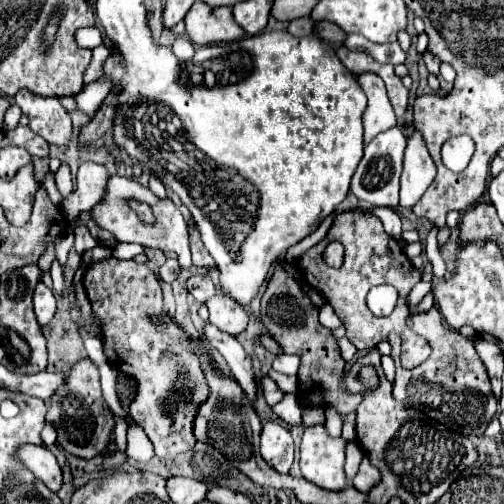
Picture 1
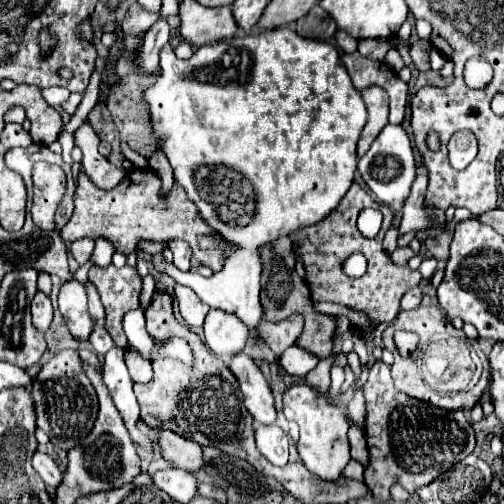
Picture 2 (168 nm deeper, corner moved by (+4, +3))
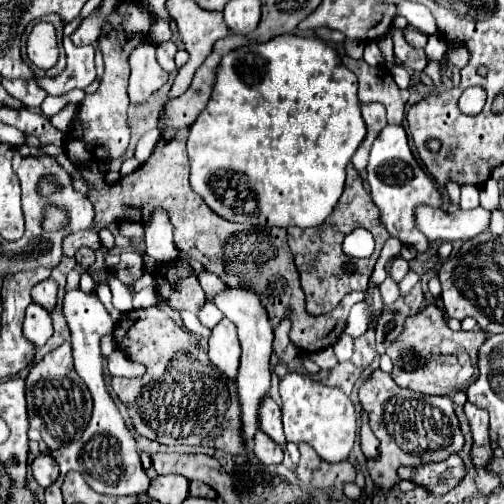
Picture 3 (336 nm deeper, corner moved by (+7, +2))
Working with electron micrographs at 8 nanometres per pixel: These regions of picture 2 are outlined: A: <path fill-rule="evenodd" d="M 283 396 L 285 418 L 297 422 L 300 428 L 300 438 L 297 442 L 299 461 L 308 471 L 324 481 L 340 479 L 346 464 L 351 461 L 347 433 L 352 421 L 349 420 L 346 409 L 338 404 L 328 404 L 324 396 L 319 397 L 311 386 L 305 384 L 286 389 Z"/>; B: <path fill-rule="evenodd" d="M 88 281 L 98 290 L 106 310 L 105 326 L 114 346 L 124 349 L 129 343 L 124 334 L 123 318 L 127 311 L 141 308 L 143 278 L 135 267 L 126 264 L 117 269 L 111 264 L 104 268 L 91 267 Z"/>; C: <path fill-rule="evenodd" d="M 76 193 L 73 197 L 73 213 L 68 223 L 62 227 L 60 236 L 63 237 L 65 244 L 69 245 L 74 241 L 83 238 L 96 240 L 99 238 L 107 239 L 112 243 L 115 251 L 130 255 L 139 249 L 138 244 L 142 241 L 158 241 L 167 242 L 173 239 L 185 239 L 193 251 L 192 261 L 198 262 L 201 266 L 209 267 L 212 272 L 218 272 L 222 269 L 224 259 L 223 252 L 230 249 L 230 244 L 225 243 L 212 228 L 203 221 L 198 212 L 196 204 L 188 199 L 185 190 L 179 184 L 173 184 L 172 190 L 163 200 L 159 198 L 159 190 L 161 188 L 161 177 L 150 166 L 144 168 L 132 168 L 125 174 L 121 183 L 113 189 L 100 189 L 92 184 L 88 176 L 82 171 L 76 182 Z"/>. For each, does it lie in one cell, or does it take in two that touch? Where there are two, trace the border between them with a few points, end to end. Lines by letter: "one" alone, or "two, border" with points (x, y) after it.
A: one
B: one
C: one

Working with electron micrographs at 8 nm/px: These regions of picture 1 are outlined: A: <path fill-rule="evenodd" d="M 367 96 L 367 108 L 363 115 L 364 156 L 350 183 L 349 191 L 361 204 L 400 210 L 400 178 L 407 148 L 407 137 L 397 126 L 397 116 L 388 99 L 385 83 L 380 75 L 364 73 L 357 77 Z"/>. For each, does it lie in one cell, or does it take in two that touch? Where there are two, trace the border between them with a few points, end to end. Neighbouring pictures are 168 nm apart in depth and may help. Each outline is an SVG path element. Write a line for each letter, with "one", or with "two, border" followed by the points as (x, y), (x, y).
A: two, border (395, 127), (392, 126), (381, 131), (365, 145)

